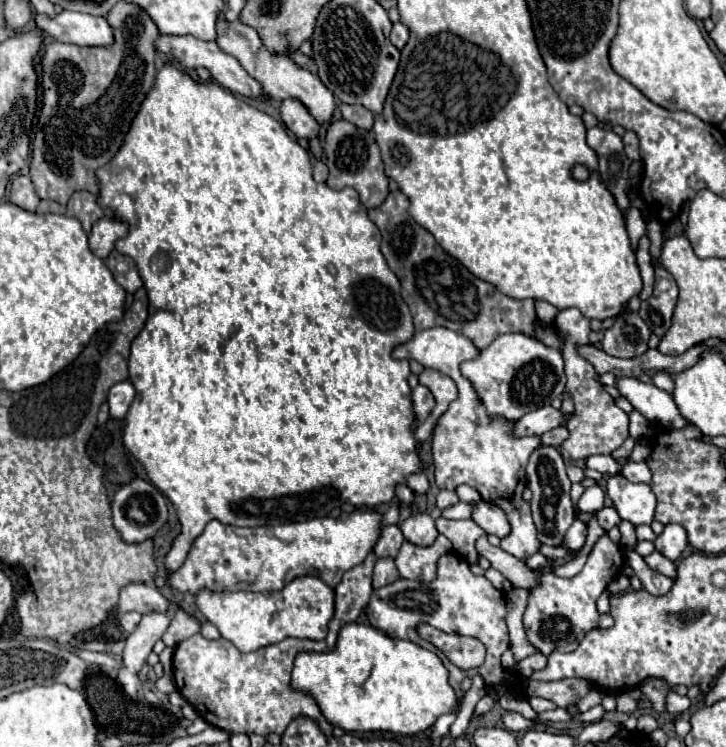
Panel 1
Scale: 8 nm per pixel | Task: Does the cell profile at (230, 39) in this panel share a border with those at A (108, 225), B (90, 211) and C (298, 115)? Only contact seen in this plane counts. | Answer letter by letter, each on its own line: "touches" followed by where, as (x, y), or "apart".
A: apart
B: apart
C: touches (304, 106)

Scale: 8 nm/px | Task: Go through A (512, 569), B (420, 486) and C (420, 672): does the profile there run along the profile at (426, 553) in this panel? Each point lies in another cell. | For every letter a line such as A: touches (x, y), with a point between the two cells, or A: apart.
A: apart
B: apart
C: apart

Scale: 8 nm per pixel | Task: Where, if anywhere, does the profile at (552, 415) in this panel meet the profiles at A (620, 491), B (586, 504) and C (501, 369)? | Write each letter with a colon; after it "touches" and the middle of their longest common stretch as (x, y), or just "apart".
A: apart
B: apart
C: touches (533, 410)

